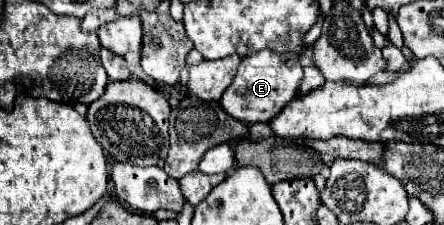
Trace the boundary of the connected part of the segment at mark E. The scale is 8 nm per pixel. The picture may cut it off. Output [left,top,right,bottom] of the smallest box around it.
[220,49,304,123]

